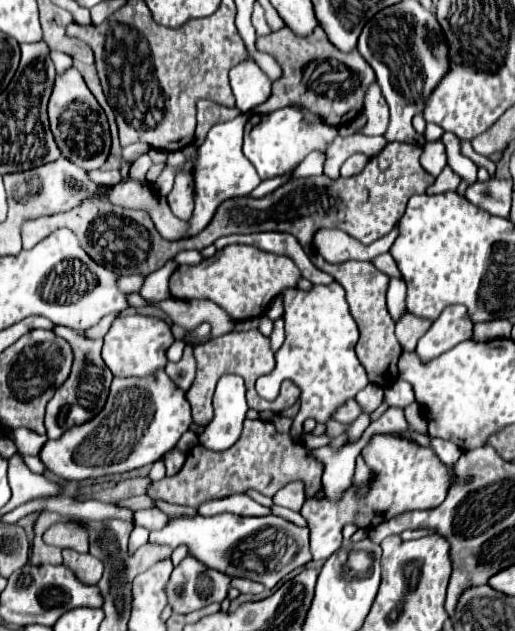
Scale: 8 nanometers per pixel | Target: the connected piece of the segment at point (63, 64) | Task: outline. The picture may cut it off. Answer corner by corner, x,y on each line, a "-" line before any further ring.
52,52
52,60
54,60
58,74
64,74
68,68
72,68
72,58
62,54
62,52

